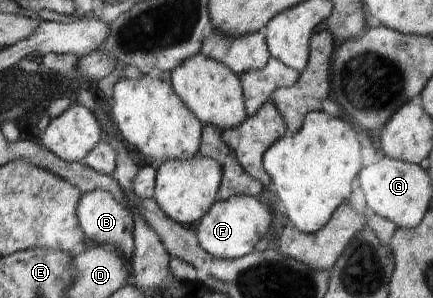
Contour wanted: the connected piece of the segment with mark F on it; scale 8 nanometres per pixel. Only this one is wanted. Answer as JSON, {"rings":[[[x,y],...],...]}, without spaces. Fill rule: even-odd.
{"rings":[[[231,196],[226,200],[217,200],[200,220],[195,233],[200,246],[210,256],[220,259],[234,260],[242,258],[254,251],[258,240],[268,236],[268,224],[272,213],[268,202],[254,196]]]}

